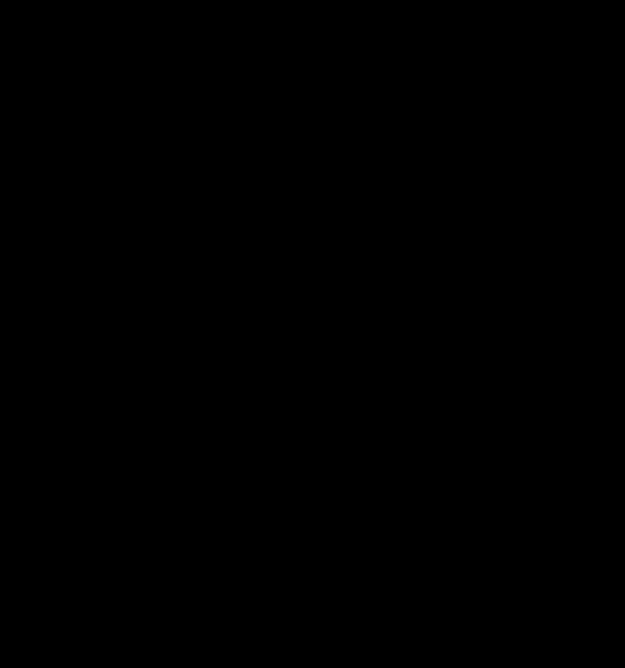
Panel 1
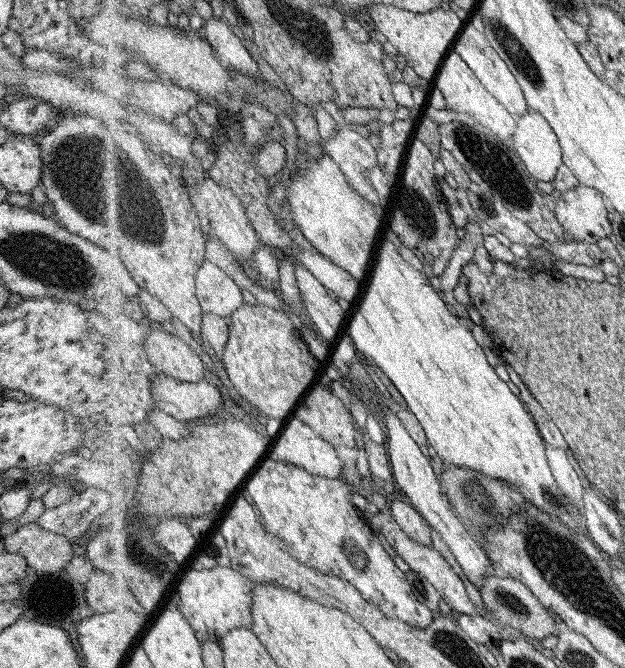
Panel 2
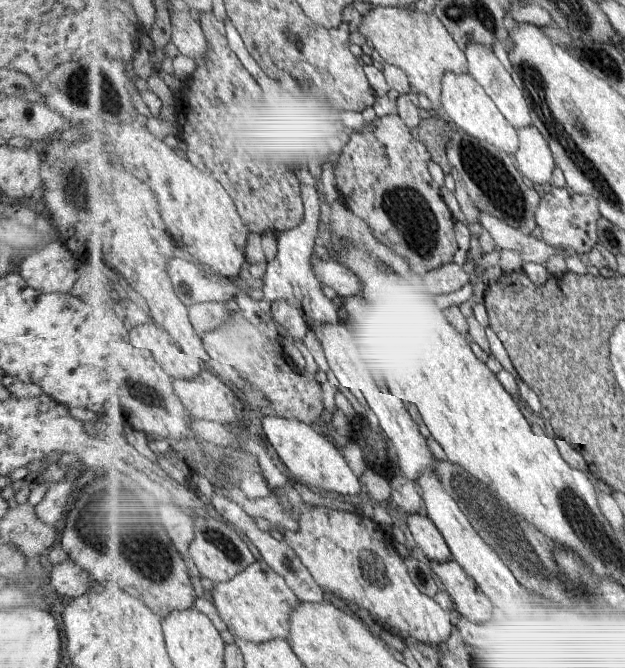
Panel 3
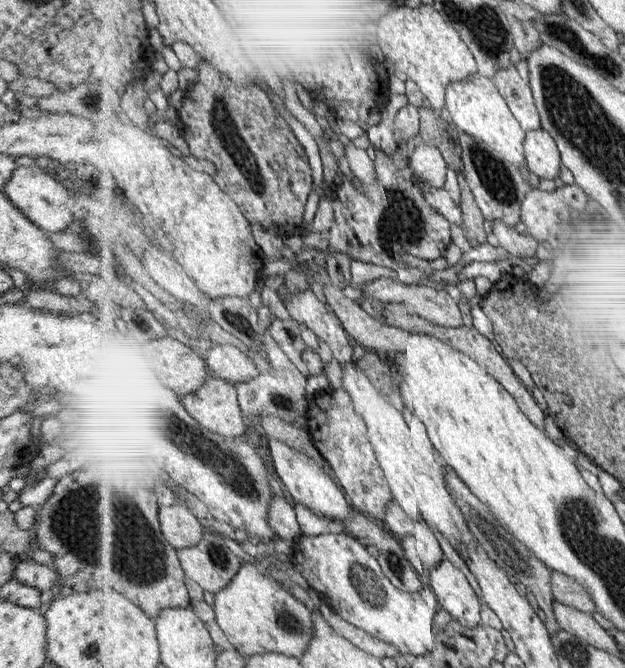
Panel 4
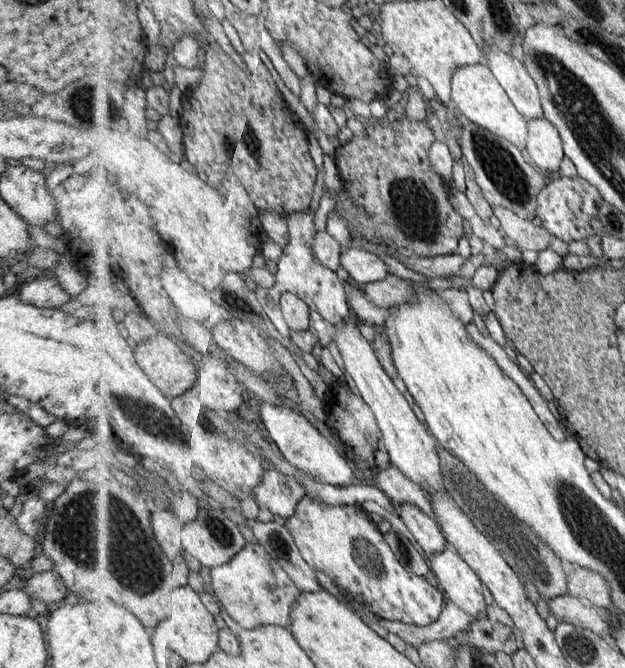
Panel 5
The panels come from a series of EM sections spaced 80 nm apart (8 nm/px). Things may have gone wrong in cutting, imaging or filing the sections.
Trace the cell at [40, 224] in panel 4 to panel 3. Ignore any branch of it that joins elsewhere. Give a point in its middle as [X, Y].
[16, 170]

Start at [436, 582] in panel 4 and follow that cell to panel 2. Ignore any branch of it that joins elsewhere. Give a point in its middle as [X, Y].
[424, 560]

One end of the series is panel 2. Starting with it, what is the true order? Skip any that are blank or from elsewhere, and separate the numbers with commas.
2, 3, 5, 4

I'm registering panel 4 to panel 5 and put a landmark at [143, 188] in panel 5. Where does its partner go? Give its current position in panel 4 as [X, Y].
[147, 184]

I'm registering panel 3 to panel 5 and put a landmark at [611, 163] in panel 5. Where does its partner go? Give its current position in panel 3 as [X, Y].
[600, 176]

